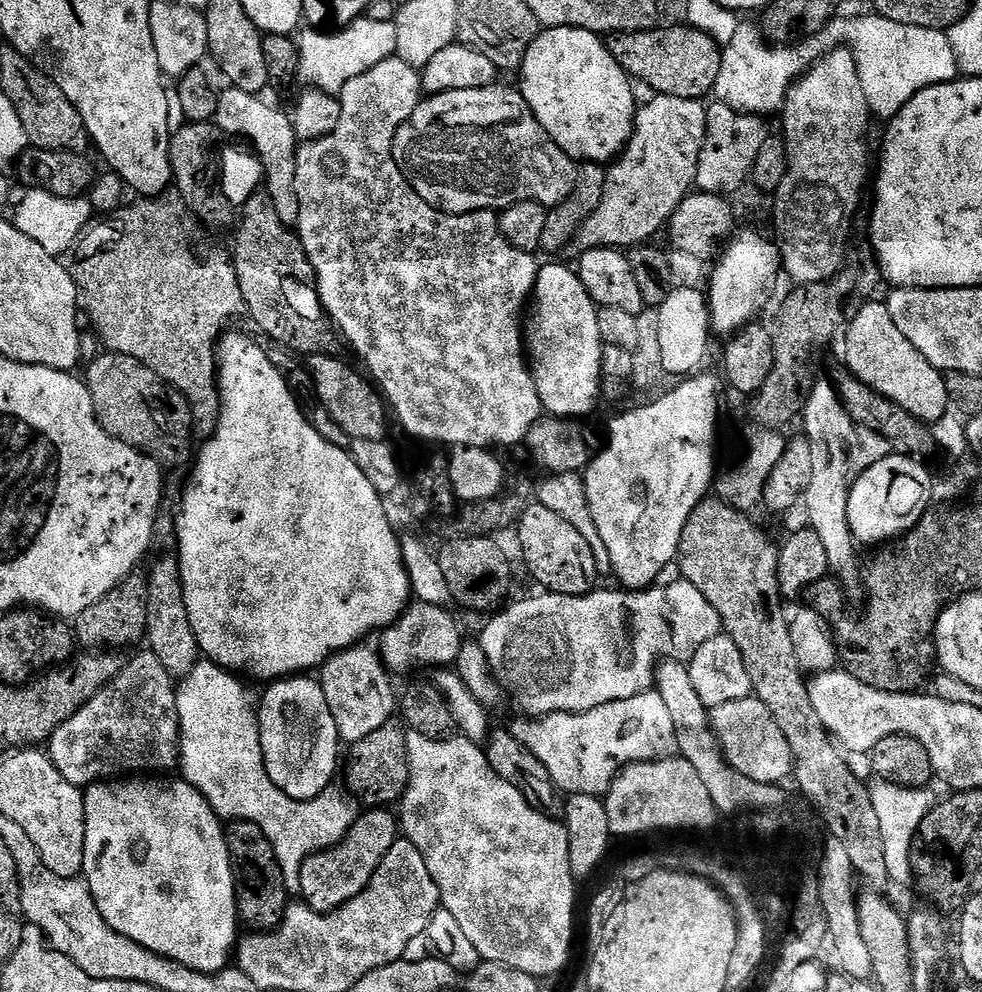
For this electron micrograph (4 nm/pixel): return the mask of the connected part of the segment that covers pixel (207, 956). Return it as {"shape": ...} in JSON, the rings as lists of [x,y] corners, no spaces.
{"shape":[[[113,778],[107,782],[89,784],[87,788],[83,789],[86,836],[84,838],[82,876],[98,906],[98,914],[102,914],[102,918],[106,918],[106,922],[115,932],[130,938],[130,942],[134,942],[154,954],[164,956],[168,960],[178,962],[195,972],[222,972],[229,967],[238,943],[238,935],[236,936],[236,928],[238,929],[236,879],[230,866],[226,828],[221,817],[217,816],[208,805],[208,799],[195,786],[183,778],[164,779],[168,778]]]}

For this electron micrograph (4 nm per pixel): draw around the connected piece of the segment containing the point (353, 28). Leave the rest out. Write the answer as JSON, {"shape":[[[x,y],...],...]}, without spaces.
{"shape":[[[361,18],[343,25],[339,30],[317,30],[308,26],[303,32],[299,75],[312,80],[308,82],[322,92],[338,94],[350,78],[358,78],[358,74],[366,74],[366,70],[378,66],[378,62],[396,56],[396,25],[393,22]]]}

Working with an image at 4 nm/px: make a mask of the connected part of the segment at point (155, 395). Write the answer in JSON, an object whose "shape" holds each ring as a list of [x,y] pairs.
{"shape":[[[117,352],[101,353],[87,368],[86,383],[94,414],[106,434],[149,456],[165,469],[180,468],[193,459],[192,408],[177,388],[169,388],[142,362]]]}

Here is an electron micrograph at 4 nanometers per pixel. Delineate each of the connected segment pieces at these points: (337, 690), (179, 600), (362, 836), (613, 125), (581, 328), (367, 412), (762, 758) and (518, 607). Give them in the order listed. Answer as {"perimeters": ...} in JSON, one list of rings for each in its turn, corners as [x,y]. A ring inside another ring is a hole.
{"perimeters":[[[[365,646],[347,648],[345,652],[336,652],[328,657],[318,669],[318,679],[322,686],[322,694],[326,694],[326,706],[330,706],[330,714],[334,717],[334,726],[338,726],[338,734],[345,745],[351,746],[362,739],[369,737],[382,725],[389,723],[393,719],[392,711],[395,713],[398,708],[398,696],[392,693],[392,688],[388,685],[390,679],[379,655],[372,652]]],[[[175,555],[164,556],[149,572],[146,572],[148,581],[148,597],[146,598],[146,633],[147,647],[166,666],[166,670],[174,678],[183,678],[199,664],[202,653],[198,642],[194,638],[194,630],[186,614],[186,598],[184,587],[180,581],[180,566]]],[[[368,810],[357,815],[356,821],[350,826],[350,830],[332,848],[324,852],[316,852],[313,856],[304,859],[304,865],[300,868],[300,882],[298,892],[301,892],[303,903],[315,912],[333,912],[335,908],[341,908],[350,898],[362,894],[374,878],[374,870],[386,858],[390,846],[398,838],[398,820],[388,810]]],[[[544,28],[530,50],[526,50],[524,63],[518,69],[519,76],[518,91],[526,98],[534,118],[538,118],[542,130],[546,130],[553,142],[573,160],[604,166],[615,161],[628,145],[638,107],[638,99],[632,93],[634,84],[597,33],[581,28]]],[[[548,264],[536,273],[536,285],[532,287],[530,311],[522,328],[526,345],[526,359],[540,399],[540,407],[549,416],[584,418],[596,408],[601,399],[602,350],[604,344],[598,334],[598,306],[586,294],[579,275],[564,264]]],[[[316,354],[307,361],[306,369],[312,376],[311,391],[320,399],[320,404],[329,420],[337,423],[353,440],[378,442],[389,434],[390,412],[377,389],[363,375],[358,376],[340,360],[331,360],[328,354]]],[[[755,695],[748,696],[745,700],[726,702],[722,706],[711,709],[710,727],[718,741],[719,749],[724,753],[725,761],[729,768],[741,773],[759,784],[779,785],[779,780],[784,780],[793,775],[794,765],[790,746],[772,720],[770,710]]],[[[683,578],[674,582],[672,586],[666,586],[665,588],[653,586],[643,590],[619,591],[599,592],[599,590],[593,590],[587,596],[563,596],[557,592],[540,594],[544,596],[532,596],[529,600],[520,600],[517,604],[510,605],[511,603],[509,603],[507,606],[501,607],[491,617],[493,620],[481,630],[478,643],[486,654],[489,673],[491,673],[496,683],[500,685],[507,695],[508,692],[512,695],[513,702],[524,711],[521,713],[525,717],[539,718],[548,716],[552,712],[589,712],[598,706],[606,706],[606,702],[618,702],[622,698],[634,698],[638,694],[649,691],[650,669],[657,661],[687,662],[692,659],[693,654],[706,642],[710,642],[714,637],[721,635],[720,615],[706,602],[704,595],[694,586],[690,586],[690,582],[686,582]],[[615,640],[632,640],[632,652],[612,652],[612,643]]]]}

